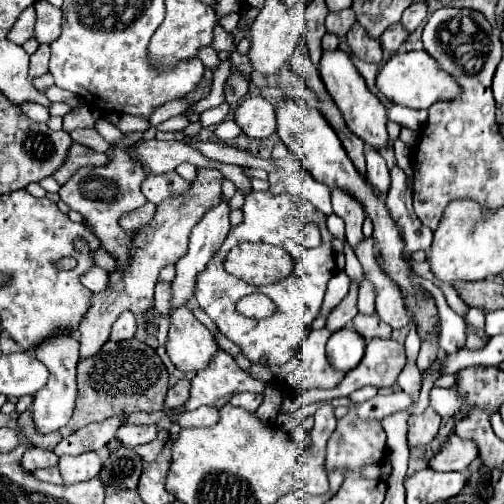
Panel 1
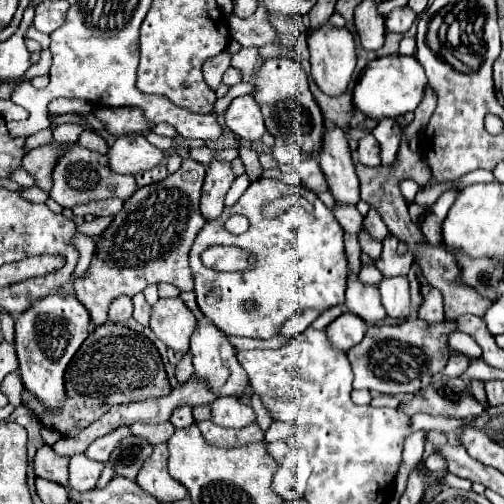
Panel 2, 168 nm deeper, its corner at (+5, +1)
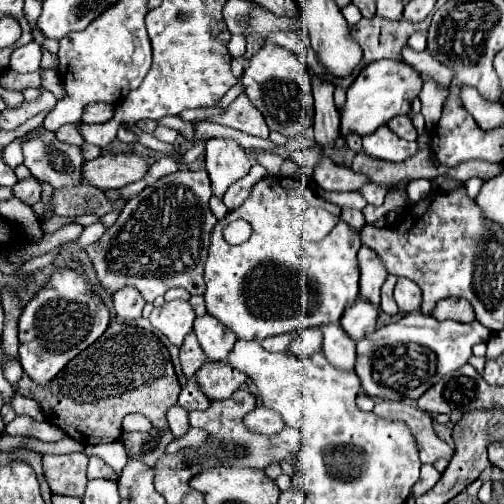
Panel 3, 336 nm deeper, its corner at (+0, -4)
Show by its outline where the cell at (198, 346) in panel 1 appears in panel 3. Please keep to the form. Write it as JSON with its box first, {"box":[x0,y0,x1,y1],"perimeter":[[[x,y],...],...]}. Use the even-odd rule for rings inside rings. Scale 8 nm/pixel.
{"box":[149,300,195,346],"perimeter":[[[171,300],[171,302],[165,302],[161,308],[153,308],[149,320],[175,346],[181,346],[183,338],[193,328],[195,312],[193,312],[189,302],[185,302],[185,300]]]}

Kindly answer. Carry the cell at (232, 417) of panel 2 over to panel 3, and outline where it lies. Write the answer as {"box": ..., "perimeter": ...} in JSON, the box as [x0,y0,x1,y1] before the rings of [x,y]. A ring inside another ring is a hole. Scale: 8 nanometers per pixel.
{"box":[245,406,285,434],"perimeter":[[[257,406],[245,420],[245,424],[249,428],[253,428],[255,432],[263,432],[263,434],[277,434],[279,430],[285,428],[285,422],[281,420],[279,414],[275,414],[273,410],[265,408],[265,406]]]}

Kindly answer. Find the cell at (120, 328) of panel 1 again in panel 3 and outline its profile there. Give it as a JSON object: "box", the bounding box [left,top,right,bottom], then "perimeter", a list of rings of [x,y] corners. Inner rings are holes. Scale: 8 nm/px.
{"box":[113,288,145,320],"perimeter":[[[121,288],[119,292],[115,292],[113,296],[113,302],[115,302],[115,312],[121,320],[137,320],[141,318],[141,312],[143,312],[143,306],[145,306],[145,300],[143,296],[135,290],[135,288]]]}

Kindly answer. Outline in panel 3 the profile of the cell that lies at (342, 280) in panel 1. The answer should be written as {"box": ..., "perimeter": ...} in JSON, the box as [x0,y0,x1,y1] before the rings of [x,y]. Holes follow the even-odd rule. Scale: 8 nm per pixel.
{"box":[261,334,293,352],"perimeter":[[[283,334],[283,336],[271,336],[271,338],[265,338],[261,342],[261,346],[267,350],[267,352],[285,352],[287,350],[287,344],[291,340],[293,334]]]}

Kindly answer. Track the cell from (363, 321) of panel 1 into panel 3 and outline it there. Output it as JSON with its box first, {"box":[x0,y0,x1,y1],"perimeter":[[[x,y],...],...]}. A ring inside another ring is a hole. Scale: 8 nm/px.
{"box":[359,244,389,304],"perimeter":[[[365,244],[361,246],[359,250],[359,272],[361,272],[361,280],[359,280],[359,294],[367,300],[371,300],[373,304],[379,304],[381,298],[379,298],[379,292],[381,292],[381,286],[383,282],[387,280],[389,272],[387,268],[383,266],[381,258],[371,250],[367,248]]]}

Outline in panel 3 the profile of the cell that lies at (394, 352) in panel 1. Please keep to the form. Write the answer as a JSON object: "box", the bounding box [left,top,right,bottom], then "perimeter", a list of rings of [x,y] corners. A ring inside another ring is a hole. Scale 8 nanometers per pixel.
{"box":[355,310,493,400],"perimeter":[[[419,310],[409,312],[399,322],[387,324],[357,342],[355,372],[369,396],[379,396],[383,400],[417,400],[445,374],[467,364],[471,346],[477,342],[489,342],[493,334],[491,328],[485,328],[477,320],[467,324],[455,320],[439,322]]]}

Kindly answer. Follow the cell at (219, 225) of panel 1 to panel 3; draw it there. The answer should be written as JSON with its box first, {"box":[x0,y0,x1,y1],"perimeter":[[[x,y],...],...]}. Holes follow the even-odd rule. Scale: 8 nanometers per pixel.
{"box":[205,138,253,196],"perimeter":[[[211,138],[205,150],[205,168],[213,184],[213,194],[223,196],[227,188],[243,178],[253,166],[253,160],[233,138]]]}

